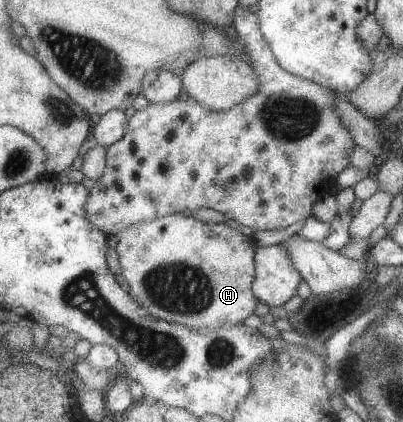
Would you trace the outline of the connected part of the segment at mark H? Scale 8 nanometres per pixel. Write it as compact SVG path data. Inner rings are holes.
M188 213L171 214L127 226L110 242L118 255L120 278L126 282L127 293L156 318L190 328L221 328L241 323L258 304L250 288L257 245L224 223L202 222Z

